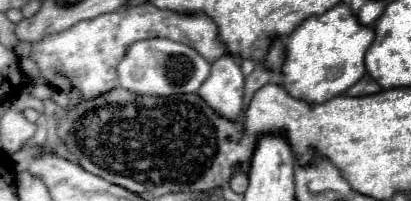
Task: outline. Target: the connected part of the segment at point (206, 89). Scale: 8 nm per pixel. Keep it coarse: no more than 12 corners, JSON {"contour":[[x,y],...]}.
{"contour":[[232,55],[212,63],[198,95],[226,119],[240,115],[244,75]]}

